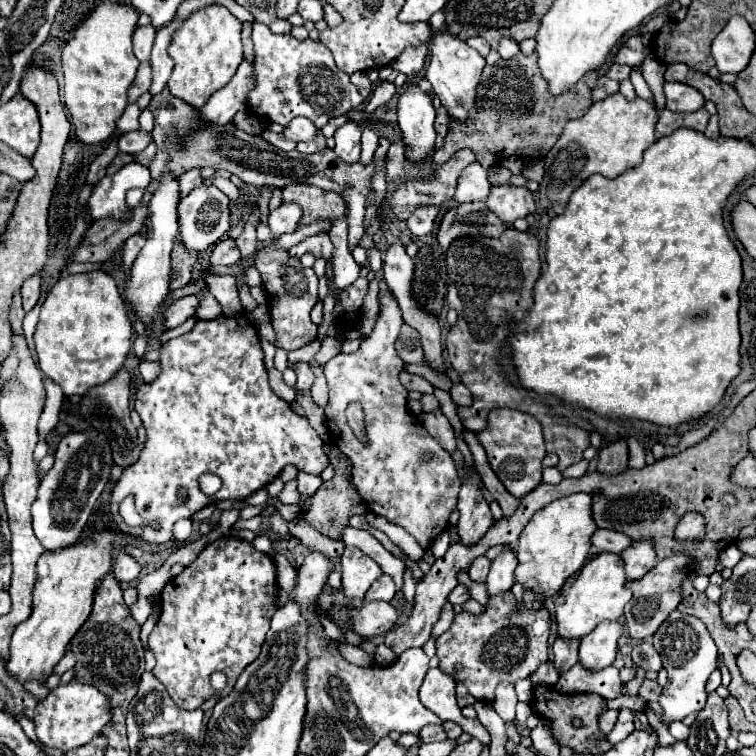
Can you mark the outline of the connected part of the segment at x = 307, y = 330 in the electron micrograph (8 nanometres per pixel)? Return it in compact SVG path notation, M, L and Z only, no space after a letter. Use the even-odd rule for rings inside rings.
M275 243L263 245L253 257L253 265L263 277L267 303L271 311L271 323L275 329L275 345L291 351L317 339L317 325L311 323L309 313L317 303L317 275L311 267L303 267L299 259L289 257L287 249L279 249Z

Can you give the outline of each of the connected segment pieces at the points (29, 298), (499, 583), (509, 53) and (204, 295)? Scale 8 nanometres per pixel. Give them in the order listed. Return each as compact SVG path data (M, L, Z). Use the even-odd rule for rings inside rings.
M33 275L33 277L29 277L29 279L23 283L21 295L23 295L23 311L25 311L25 313L29 313L29 311L35 307L37 299L39 299L39 293L41 293L39 289L41 289L39 275Z
M505 547L503 553L499 553L499 557L491 563L491 571L487 577L487 589L491 595L497 593L505 593L513 587L513 569L517 565L517 557L513 553L511 547Z
M503 37L503 39L499 41L499 55L501 55L503 59L511 59L511 57L517 55L517 53L519 53L519 43L515 43L513 37Z
M201 291L199 293L199 319L213 319L223 315L223 309L219 305L219 301L215 301L215 297L209 291Z

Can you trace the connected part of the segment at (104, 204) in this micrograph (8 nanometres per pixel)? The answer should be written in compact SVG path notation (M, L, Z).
M129 163L121 167L113 175L105 175L91 191L87 201L93 221L99 219L115 219L129 221L133 217L131 211L125 211L125 193L129 189L147 189L151 183L151 173L147 167L139 163Z

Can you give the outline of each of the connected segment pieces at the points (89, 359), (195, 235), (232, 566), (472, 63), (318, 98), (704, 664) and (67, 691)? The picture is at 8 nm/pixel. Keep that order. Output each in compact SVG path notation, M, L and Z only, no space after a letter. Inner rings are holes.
M89 271L61 277L49 291L47 299L41 305L39 323L35 329L35 351L37 351L37 365L53 383L57 383L65 397L69 395L83 395L89 387L101 385L109 381L115 371L119 371L131 351L131 335L133 325L127 317L127 305L119 295L117 283L111 275L103 271Z
M213 185L195 187L187 197L181 199L177 207L177 221L179 221L179 237L187 251L207 251L217 241L221 241L229 231L229 199Z
M221 537L201 551L195 563L185 567L181 575L173 577L161 593L161 617L155 629L149 635L149 649L153 651L157 663L153 675L161 681L181 709L197 709L205 699L219 695L225 697L231 693L239 673L255 661L265 633L269 631L269 621L275 613L275 589L277 589L277 571L273 559L265 553L251 547L251 543L237 537ZM221 671L227 675L227 687L221 693L215 693L211 687L211 675Z
M435 31L429 43L431 43L431 59L425 71L425 79L431 83L433 91L437 93L441 105L445 105L449 115L453 119L465 121L469 115L475 113L475 89L481 81L485 59L475 49L471 49L465 41L461 41L459 37L447 31Z
M253 23L253 43L255 43L255 65L253 65L255 67L255 87L249 93L247 107L259 119L279 123L285 127L293 117L303 115L317 129L321 129L329 119L339 117L363 103L363 97L359 95L355 85L349 81L349 75L343 73L341 69L337 69L337 65L333 63L331 51L327 51L321 41L315 41L311 37L307 37L305 41L297 41L289 33L275 35L269 31L267 25Z
M673 611L655 631L653 635L653 647L659 651L663 669L669 675L667 685L663 687L663 693L659 697L661 705L661 723L669 725L673 721L683 721L689 713L697 713L703 709L707 701L705 683L711 675L711 671L717 669L717 647L707 633L705 625L691 615L679 615L679 611Z
M71 681L69 685L55 687L47 699L35 707L35 733L45 747L57 747L63 751L81 747L101 733L101 729L111 721L109 701L93 685Z

